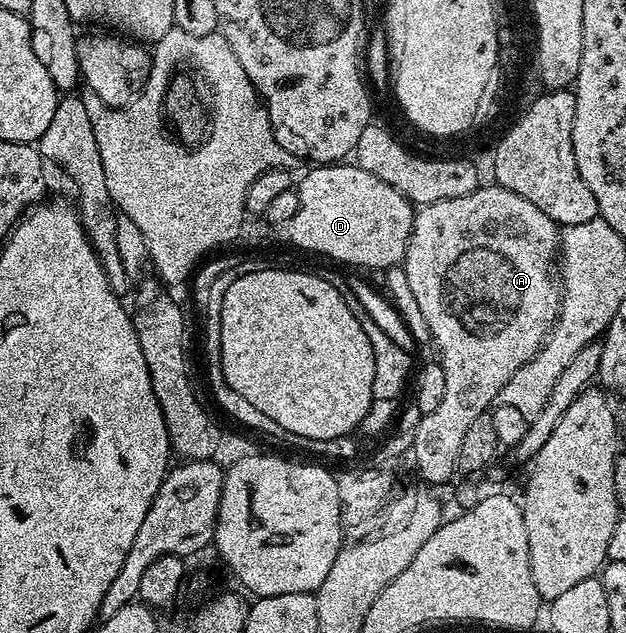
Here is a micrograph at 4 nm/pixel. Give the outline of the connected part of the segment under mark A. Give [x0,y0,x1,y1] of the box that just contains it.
[401,186,561,484]

